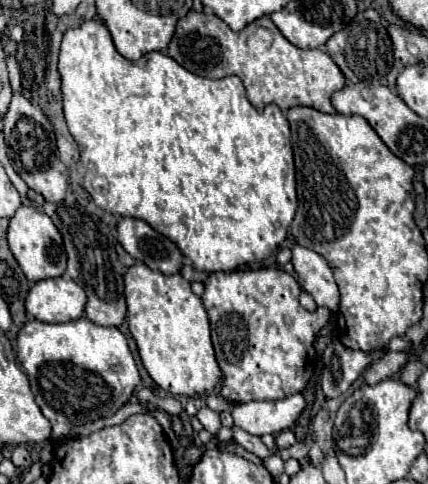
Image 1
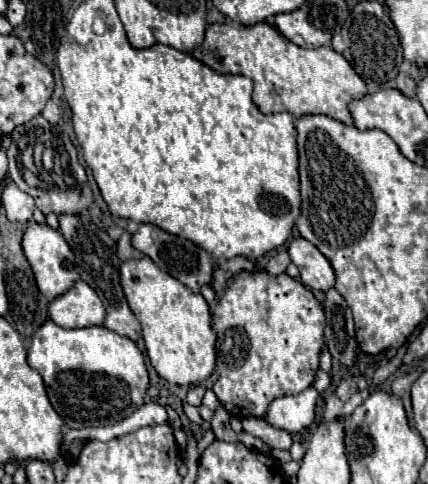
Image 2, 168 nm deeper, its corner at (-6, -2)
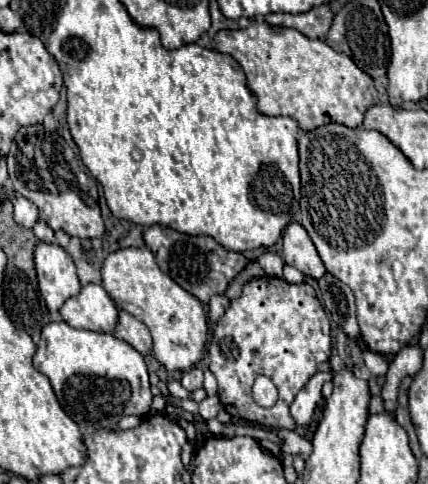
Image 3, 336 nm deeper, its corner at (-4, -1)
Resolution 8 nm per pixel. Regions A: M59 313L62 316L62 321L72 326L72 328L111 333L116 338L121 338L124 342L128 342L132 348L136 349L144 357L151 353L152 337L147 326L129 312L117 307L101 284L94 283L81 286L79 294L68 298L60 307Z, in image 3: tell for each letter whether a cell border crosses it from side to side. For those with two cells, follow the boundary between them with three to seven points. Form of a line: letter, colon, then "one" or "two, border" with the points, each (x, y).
A: two, border (117, 307), (117, 322), (110, 332)

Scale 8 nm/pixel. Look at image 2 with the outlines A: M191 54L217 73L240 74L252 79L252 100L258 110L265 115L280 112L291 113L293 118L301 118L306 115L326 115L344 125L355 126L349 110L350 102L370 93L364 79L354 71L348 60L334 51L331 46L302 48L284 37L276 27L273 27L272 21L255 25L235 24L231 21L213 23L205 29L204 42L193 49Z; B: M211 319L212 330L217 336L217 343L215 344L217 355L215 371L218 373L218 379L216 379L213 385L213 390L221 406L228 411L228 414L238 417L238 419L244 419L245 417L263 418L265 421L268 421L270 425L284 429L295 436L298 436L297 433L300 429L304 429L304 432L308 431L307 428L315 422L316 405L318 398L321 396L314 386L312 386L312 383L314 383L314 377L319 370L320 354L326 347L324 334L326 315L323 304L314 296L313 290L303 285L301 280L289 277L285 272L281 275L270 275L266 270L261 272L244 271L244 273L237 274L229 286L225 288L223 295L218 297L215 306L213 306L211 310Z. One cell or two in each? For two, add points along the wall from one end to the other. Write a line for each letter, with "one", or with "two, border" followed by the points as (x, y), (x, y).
A: one
B: two, border (311, 386), (307, 386), (294, 395), (277, 397), (268, 406), (263, 418)

